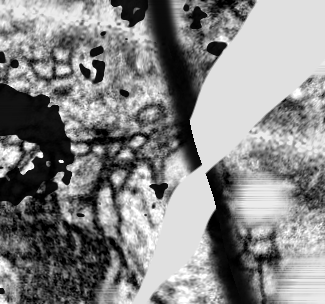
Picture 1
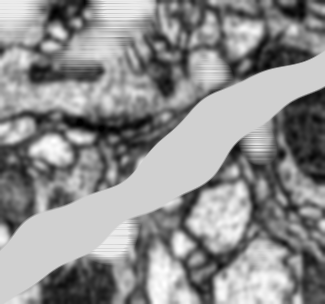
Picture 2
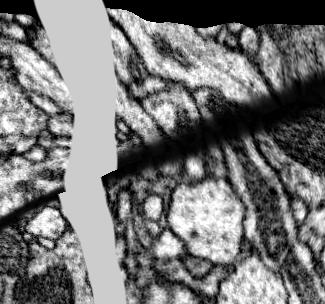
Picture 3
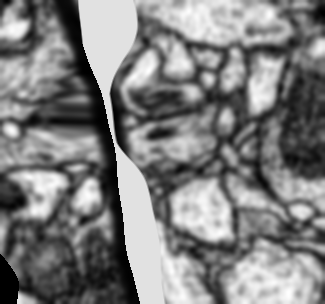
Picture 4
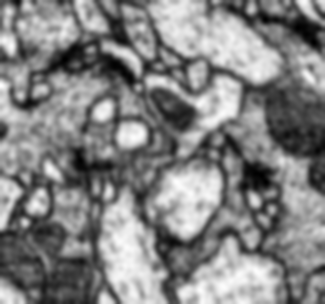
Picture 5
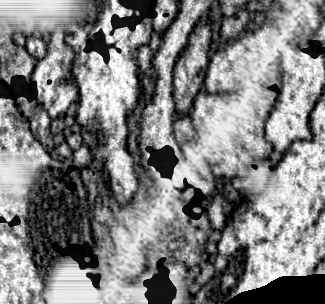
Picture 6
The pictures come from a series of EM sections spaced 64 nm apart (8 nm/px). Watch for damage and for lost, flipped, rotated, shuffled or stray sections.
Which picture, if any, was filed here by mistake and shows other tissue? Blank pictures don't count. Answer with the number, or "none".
6

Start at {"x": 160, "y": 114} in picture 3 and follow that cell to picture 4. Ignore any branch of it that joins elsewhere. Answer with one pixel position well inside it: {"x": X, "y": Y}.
{"x": 179, "y": 98}

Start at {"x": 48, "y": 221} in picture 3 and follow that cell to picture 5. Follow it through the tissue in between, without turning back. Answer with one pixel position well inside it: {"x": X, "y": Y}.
{"x": 39, "y": 205}

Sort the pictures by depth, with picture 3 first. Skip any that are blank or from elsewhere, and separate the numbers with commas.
3, 2, 4, 1, 5

